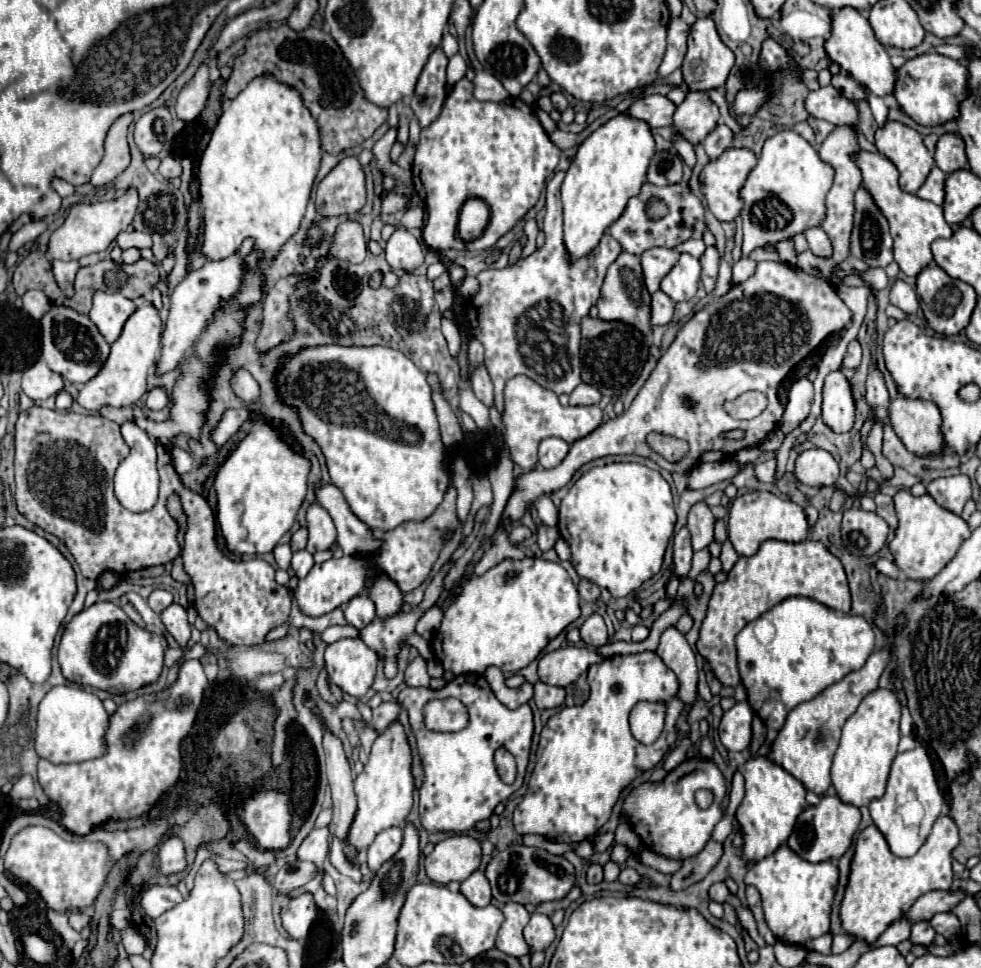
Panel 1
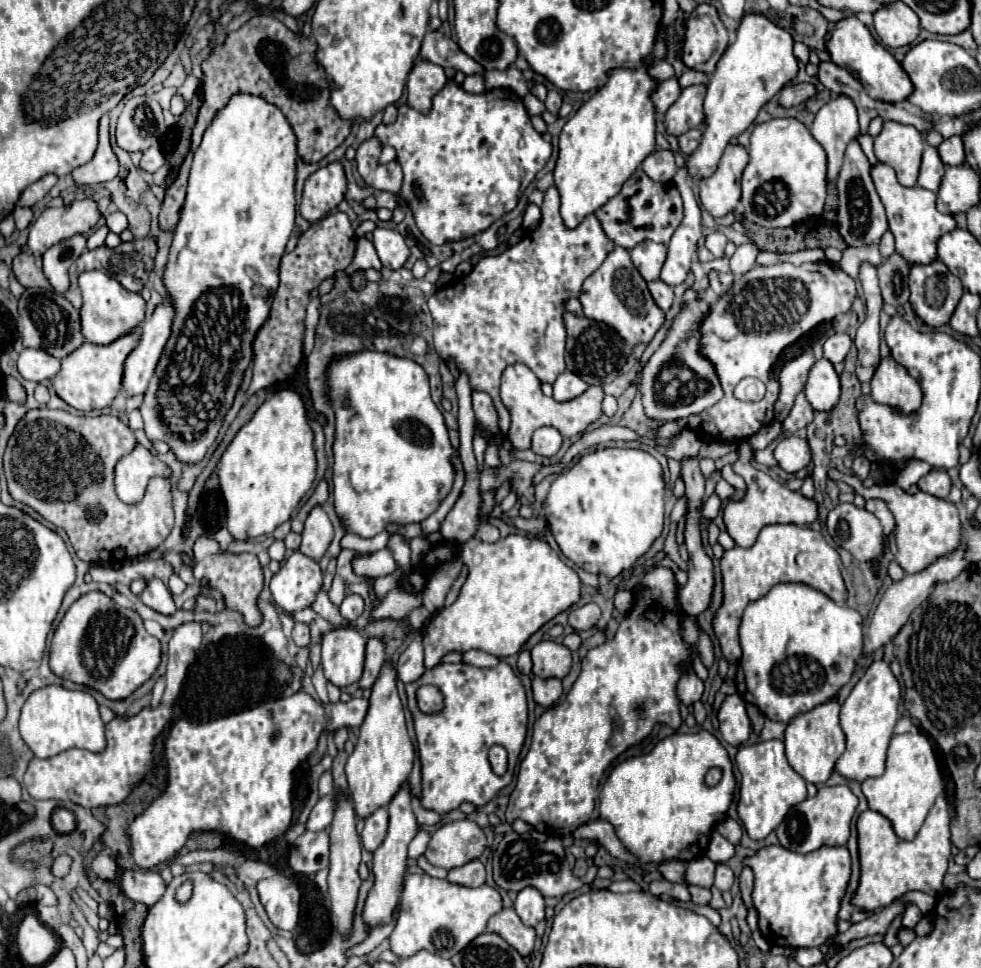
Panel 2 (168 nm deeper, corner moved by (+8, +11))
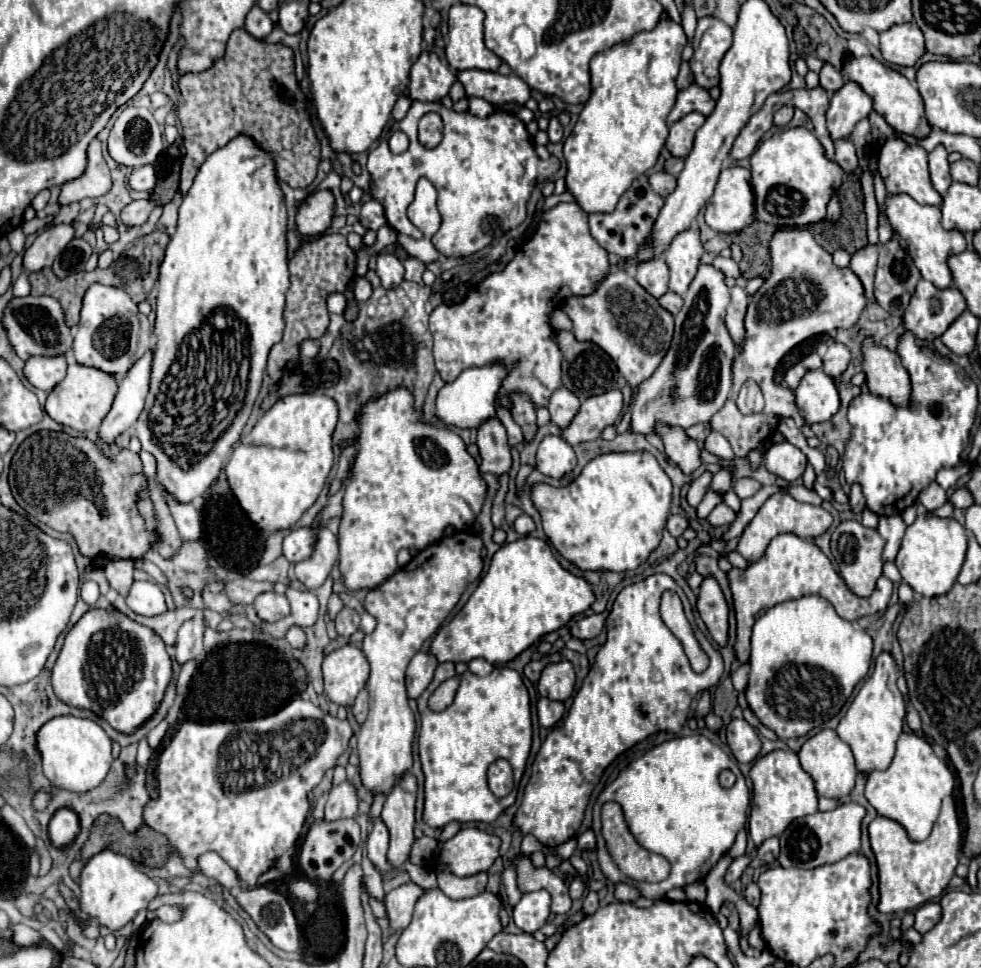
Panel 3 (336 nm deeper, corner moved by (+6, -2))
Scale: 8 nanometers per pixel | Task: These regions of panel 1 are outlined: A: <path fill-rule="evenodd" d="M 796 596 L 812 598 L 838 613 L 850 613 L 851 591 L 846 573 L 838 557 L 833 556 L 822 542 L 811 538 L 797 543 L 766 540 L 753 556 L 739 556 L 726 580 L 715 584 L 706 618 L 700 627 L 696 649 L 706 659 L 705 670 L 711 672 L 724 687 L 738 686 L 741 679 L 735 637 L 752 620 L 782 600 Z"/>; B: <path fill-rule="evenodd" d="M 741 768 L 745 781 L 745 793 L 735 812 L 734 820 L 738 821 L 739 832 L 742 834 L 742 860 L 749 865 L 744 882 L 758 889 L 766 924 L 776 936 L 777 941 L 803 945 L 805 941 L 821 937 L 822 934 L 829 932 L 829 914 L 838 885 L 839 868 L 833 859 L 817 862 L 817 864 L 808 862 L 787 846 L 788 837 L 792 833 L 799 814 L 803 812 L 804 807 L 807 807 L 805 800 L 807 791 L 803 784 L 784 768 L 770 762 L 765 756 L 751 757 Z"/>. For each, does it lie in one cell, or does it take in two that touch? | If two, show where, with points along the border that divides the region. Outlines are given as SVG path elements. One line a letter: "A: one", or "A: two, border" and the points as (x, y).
A: one
B: two, border (786, 844), (782, 843), (772, 853), (749, 865)

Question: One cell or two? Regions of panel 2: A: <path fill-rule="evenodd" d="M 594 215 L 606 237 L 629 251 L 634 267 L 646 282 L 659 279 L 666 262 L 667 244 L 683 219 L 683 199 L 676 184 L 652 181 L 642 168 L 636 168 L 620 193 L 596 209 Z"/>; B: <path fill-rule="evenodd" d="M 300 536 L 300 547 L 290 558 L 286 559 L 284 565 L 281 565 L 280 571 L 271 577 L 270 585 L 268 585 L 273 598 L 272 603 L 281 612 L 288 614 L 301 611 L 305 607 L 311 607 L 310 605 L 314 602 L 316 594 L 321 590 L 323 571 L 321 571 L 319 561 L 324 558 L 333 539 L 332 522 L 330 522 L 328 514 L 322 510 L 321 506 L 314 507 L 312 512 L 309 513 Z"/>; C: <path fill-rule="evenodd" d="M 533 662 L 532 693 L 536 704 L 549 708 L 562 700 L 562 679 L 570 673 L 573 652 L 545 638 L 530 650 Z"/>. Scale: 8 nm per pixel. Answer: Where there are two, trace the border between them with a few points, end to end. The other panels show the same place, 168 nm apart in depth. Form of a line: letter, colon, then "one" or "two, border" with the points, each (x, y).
A: two, border (666, 246), (661, 242), (644, 240), (629, 252)
B: two, border (297, 551), (308, 556), (318, 562)
C: two, border (533, 677), (547, 678), (561, 679)

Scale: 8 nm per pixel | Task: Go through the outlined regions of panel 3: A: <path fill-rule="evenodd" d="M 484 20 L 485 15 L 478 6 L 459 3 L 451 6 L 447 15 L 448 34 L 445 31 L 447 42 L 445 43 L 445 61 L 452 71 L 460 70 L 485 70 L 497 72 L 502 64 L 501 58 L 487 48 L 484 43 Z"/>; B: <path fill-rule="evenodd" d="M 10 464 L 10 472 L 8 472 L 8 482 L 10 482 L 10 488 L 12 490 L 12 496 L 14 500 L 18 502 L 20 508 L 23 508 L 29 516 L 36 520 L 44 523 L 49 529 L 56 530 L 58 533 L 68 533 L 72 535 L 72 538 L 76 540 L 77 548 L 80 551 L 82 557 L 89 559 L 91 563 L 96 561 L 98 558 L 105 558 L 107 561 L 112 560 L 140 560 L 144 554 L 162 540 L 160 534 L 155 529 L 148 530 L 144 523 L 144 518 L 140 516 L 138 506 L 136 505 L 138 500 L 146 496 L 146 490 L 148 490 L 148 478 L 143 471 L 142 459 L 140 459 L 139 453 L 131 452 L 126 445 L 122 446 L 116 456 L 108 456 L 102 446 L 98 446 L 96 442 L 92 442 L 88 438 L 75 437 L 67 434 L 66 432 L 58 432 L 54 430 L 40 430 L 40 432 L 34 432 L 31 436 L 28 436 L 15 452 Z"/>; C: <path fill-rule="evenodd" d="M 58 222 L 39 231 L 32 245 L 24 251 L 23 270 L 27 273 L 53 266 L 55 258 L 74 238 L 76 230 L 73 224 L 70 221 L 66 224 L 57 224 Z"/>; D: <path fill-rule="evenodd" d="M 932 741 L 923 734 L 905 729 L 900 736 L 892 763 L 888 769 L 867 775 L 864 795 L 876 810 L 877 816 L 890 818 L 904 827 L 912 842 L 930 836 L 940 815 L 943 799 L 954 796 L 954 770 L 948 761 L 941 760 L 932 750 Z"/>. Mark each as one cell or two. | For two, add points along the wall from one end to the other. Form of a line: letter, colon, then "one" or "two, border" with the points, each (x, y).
A: one
B: one
C: one
D: one

